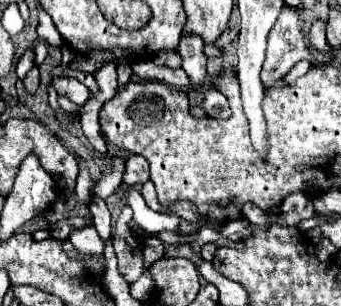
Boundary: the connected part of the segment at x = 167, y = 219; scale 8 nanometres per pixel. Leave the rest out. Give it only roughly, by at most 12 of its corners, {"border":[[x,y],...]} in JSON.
{"border":[[138,190],[126,192],[134,220],[148,234],[176,230],[178,216],[150,210]]}

